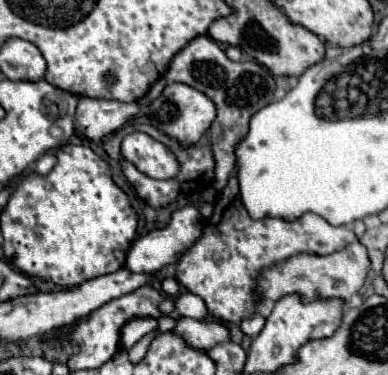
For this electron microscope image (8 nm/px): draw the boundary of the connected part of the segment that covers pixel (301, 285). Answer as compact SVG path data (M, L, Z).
M360 241L350 243L342 251L336 251L332 255L320 257L320 255L296 255L290 257L276 267L270 267L262 271L258 277L258 293L266 299L278 301L284 295L298 293L304 301L314 301L314 299L328 299L328 297L338 297L344 303L350 301L350 295L358 293L358 289L364 285L364 279L370 271L370 259L368 251Z

